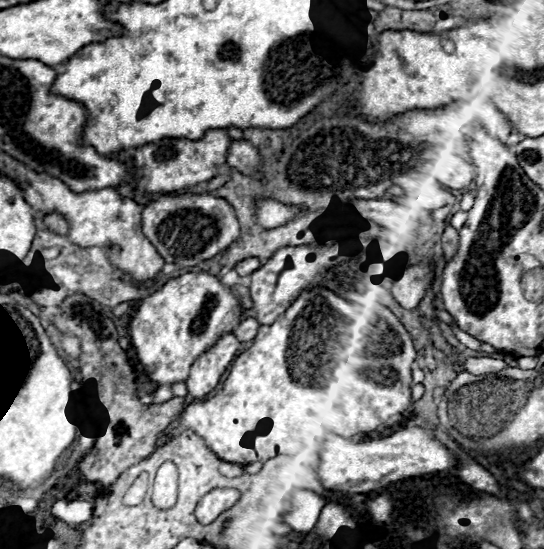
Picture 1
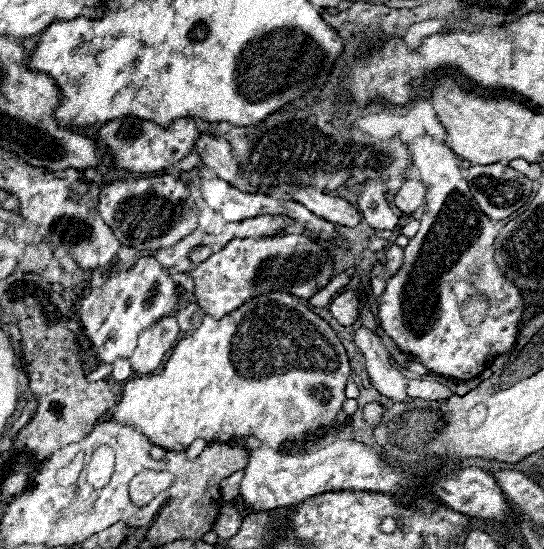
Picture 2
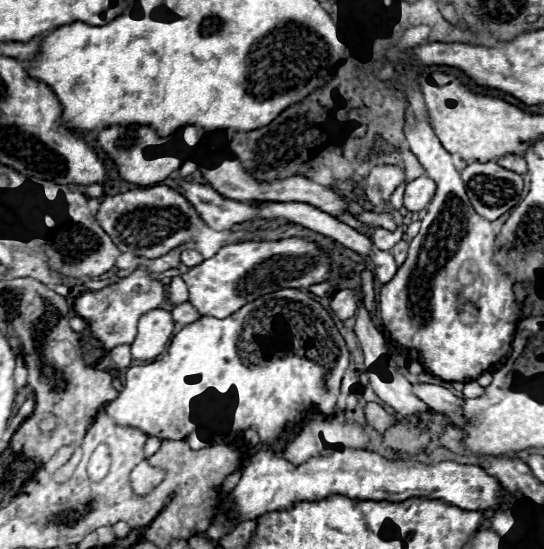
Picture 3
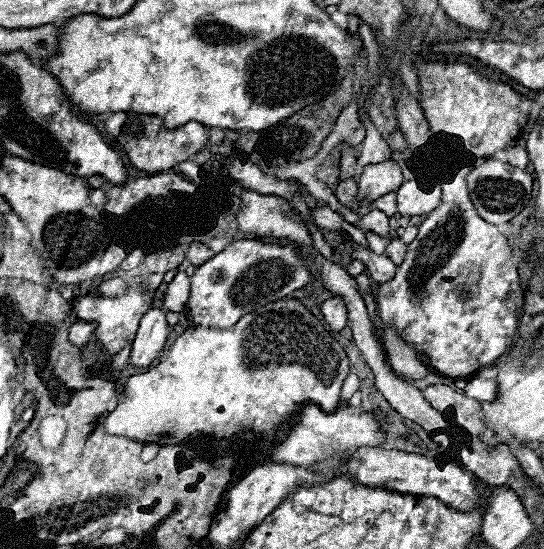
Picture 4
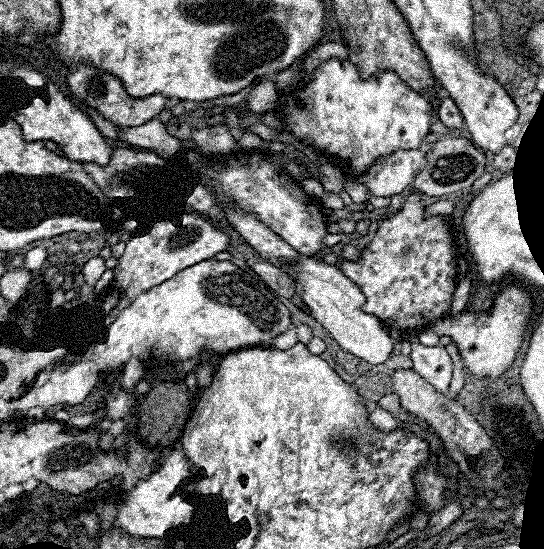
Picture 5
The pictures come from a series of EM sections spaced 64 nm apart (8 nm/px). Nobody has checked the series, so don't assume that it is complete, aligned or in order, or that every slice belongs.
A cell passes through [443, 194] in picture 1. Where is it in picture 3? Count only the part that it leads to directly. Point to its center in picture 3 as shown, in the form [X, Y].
[384, 181]

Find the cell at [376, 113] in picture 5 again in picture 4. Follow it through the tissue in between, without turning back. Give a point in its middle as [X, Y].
[397, 141]

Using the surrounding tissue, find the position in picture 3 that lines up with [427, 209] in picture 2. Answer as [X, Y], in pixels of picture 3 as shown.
[428, 206]

